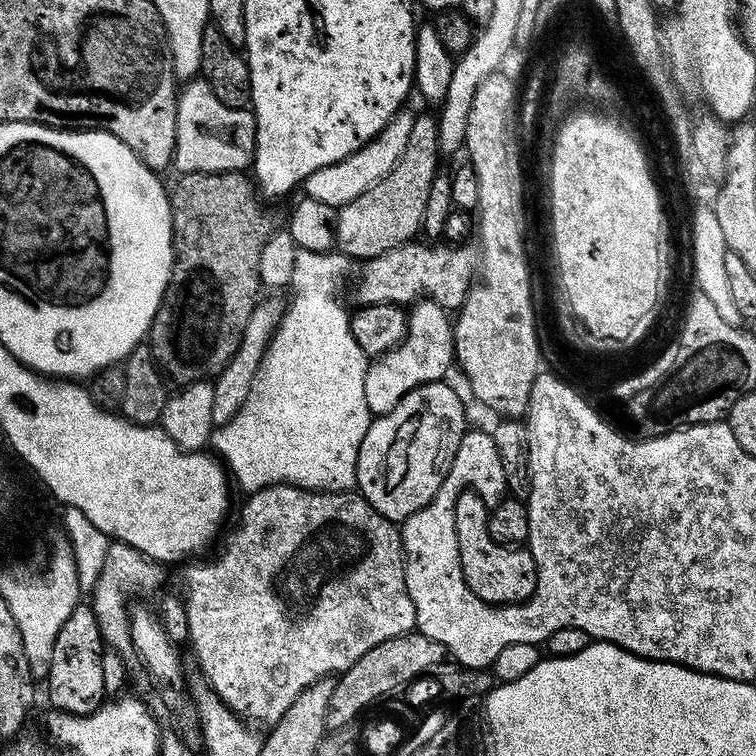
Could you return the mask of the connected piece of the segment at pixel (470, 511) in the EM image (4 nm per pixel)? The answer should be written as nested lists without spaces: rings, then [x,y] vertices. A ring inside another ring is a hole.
[[[466,491],[454,506],[454,526],[458,534],[460,572],[473,596],[489,606],[515,606],[529,600],[536,589],[536,566],[529,549],[505,546],[492,537],[488,529],[490,508],[474,491]]]

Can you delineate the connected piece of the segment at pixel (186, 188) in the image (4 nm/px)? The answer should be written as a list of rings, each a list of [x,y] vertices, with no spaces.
[[[243,171],[185,172],[175,177],[176,185],[170,188],[172,277],[168,279],[160,308],[152,319],[150,347],[167,379],[177,380],[180,386],[199,380],[211,381],[219,376],[230,358],[234,358],[251,312],[255,310],[257,297],[262,292],[258,258],[262,258],[262,246],[266,246],[271,238],[274,225],[271,214],[260,208],[261,201],[253,177],[244,175],[248,174]]]

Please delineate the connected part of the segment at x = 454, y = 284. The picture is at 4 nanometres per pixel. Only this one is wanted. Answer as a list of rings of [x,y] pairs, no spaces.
[[[411,240],[392,248],[384,255],[365,261],[356,286],[356,301],[366,304],[415,303],[423,294],[446,310],[458,310],[464,304],[475,281],[480,263],[479,249],[471,244],[436,242],[433,247]]]

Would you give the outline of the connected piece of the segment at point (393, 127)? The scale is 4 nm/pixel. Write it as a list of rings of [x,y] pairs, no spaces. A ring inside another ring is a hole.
[[[408,110],[397,112],[394,119],[373,140],[366,142],[366,146],[344,160],[322,166],[322,170],[314,170],[314,174],[307,176],[302,185],[303,195],[318,202],[326,202],[326,206],[338,210],[342,205],[354,202],[358,194],[366,194],[366,190],[382,182],[382,178],[386,178],[386,174],[390,174],[390,170],[394,170],[394,166],[402,158],[402,150],[406,150],[406,141],[410,138],[413,119],[413,113],[408,113]]]

